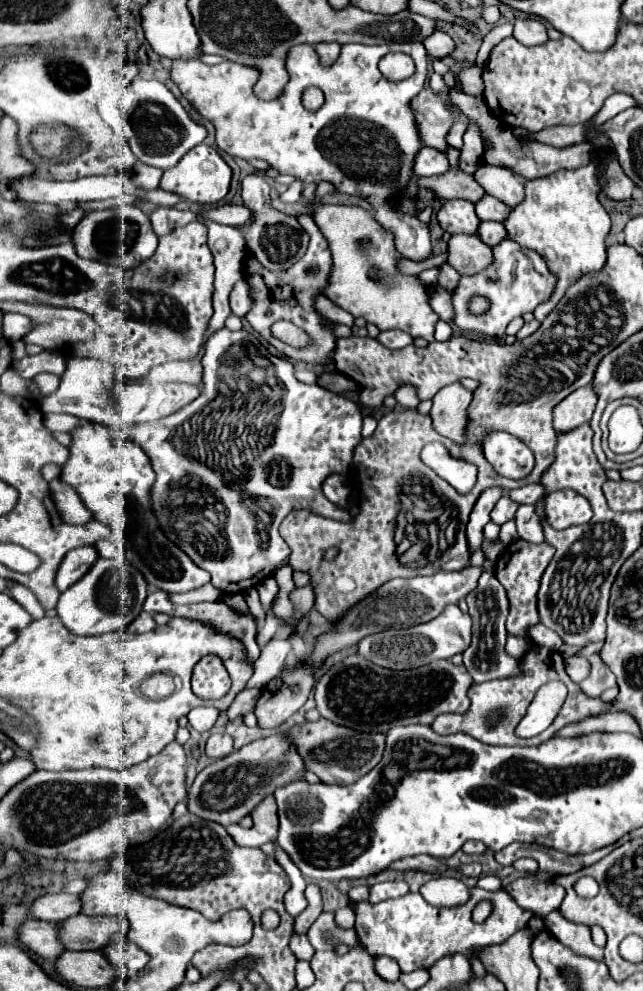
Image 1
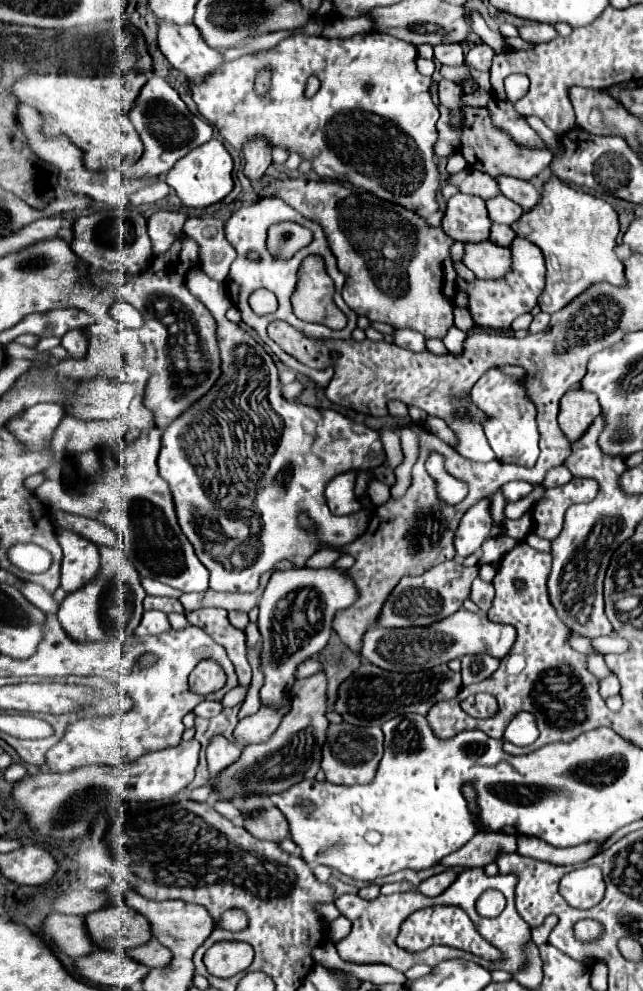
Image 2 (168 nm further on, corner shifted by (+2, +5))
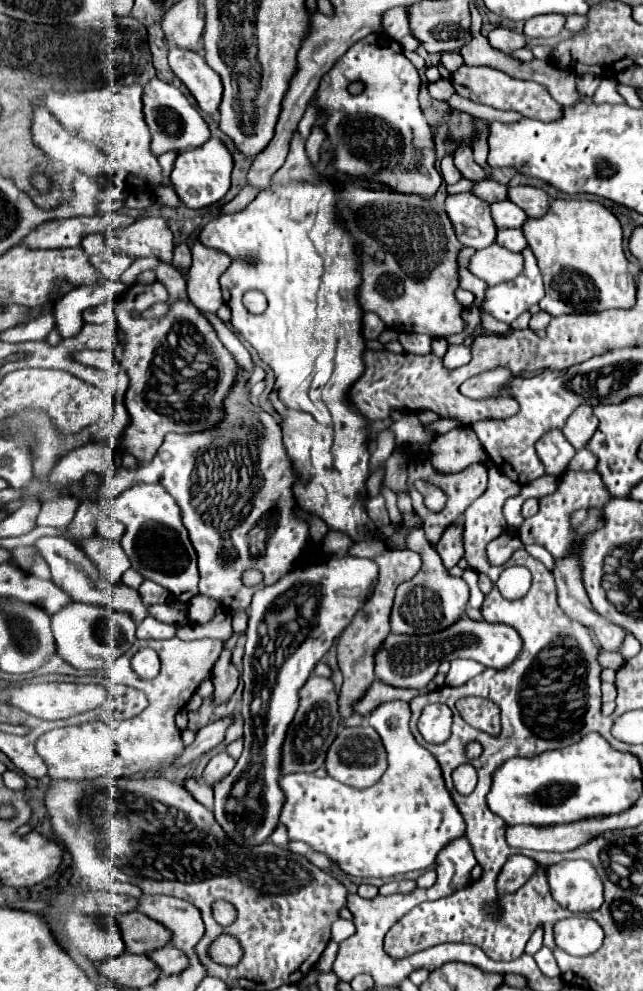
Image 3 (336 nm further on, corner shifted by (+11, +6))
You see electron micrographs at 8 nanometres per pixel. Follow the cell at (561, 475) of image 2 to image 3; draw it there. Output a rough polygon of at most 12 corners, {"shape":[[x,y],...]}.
{"shape":[[579,450],[567,464],[569,470],[593,470],[597,458],[589,450]]}

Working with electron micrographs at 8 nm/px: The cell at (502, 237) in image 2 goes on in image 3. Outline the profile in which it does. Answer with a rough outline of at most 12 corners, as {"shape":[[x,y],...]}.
{"shape":[[499,230],[495,242],[511,252],[527,246],[521,230]]}

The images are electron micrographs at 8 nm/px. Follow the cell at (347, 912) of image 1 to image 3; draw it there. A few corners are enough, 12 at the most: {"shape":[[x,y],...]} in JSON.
{"shape":[[339,918],[331,926],[331,940],[339,944],[355,932],[353,922]]}

